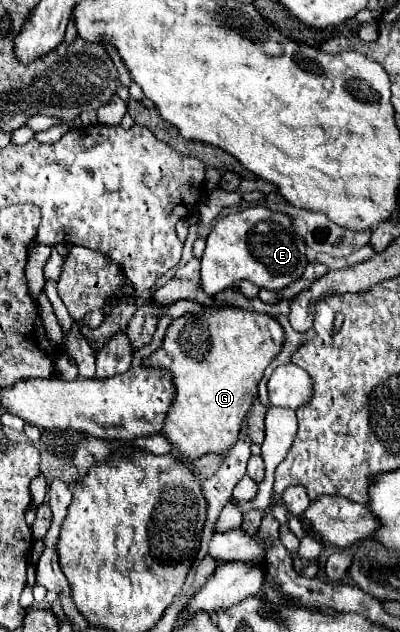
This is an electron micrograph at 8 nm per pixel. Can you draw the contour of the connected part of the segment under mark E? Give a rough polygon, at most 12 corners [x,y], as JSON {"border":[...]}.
{"border":[[250,207],[206,237],[202,291],[280,291],[306,245],[288,215]]}

